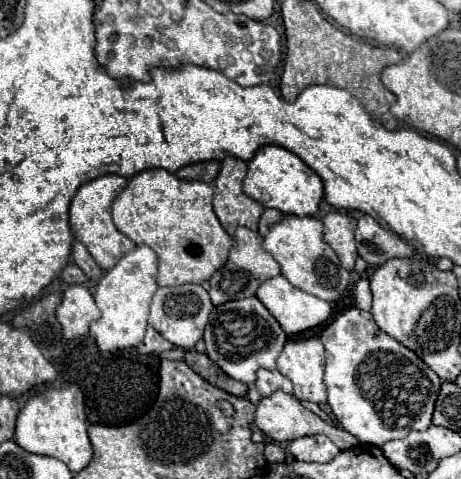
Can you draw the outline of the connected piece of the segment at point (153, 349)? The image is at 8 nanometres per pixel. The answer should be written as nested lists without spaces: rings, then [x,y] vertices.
[[[147,327],[147,333],[145,333],[145,339],[139,343],[137,351],[143,353],[143,355],[149,355],[149,353],[161,353],[161,351],[167,351],[167,349],[173,349],[171,343],[167,343],[167,339],[163,339],[153,327]]]

